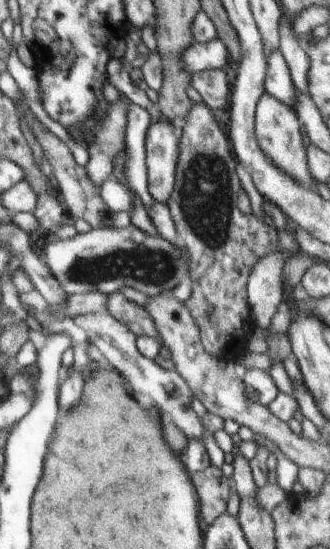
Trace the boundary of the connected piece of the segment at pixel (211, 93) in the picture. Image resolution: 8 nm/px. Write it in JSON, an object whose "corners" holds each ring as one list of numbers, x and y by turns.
{"corners":[[222,69,197,72,190,79,192,86,209,109,224,109,228,106,231,87]]}

